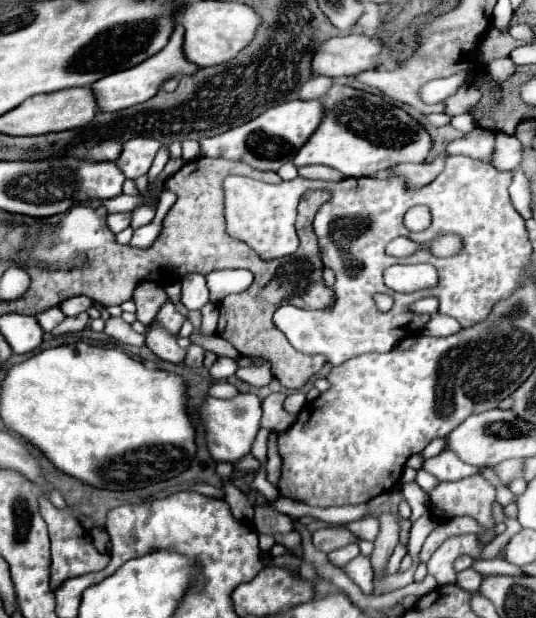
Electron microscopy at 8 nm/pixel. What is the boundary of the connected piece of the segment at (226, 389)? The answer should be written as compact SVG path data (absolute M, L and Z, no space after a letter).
M213 383L209 389L209 395L217 397L217 399L231 399L231 397L237 397L239 391L229 383Z

